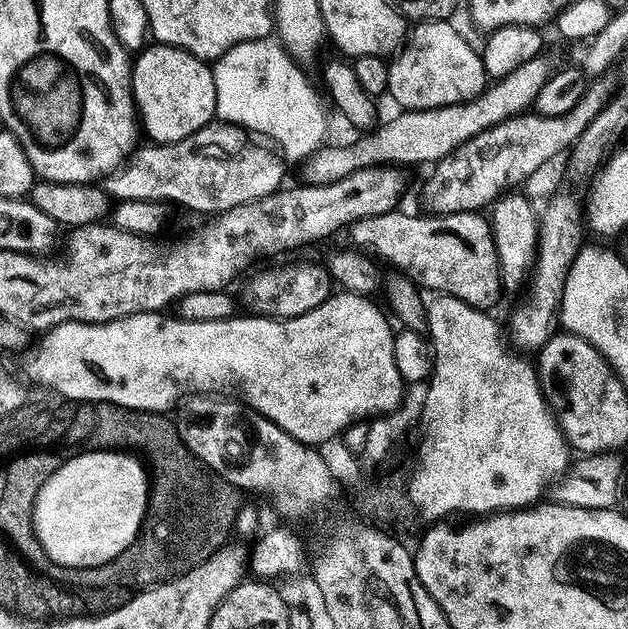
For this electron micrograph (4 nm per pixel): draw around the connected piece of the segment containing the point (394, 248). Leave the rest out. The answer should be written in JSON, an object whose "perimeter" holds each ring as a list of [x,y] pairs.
{"perimeter":[[[394,211],[364,217],[348,226],[349,237],[358,245],[360,252],[372,255],[378,262],[390,261],[399,272],[403,273],[413,285],[422,290],[434,289],[437,295],[454,297],[477,309],[488,310],[489,305],[497,301],[497,296],[503,293],[501,284],[501,269],[497,266],[497,248],[493,242],[493,231],[488,220],[481,218],[480,212],[446,213],[432,215],[433,217],[412,217],[409,213]]]}

